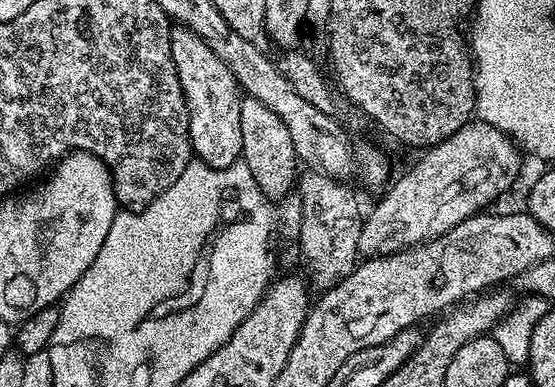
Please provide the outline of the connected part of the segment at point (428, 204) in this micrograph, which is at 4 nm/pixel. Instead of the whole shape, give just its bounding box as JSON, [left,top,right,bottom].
[358,120,522,259]

